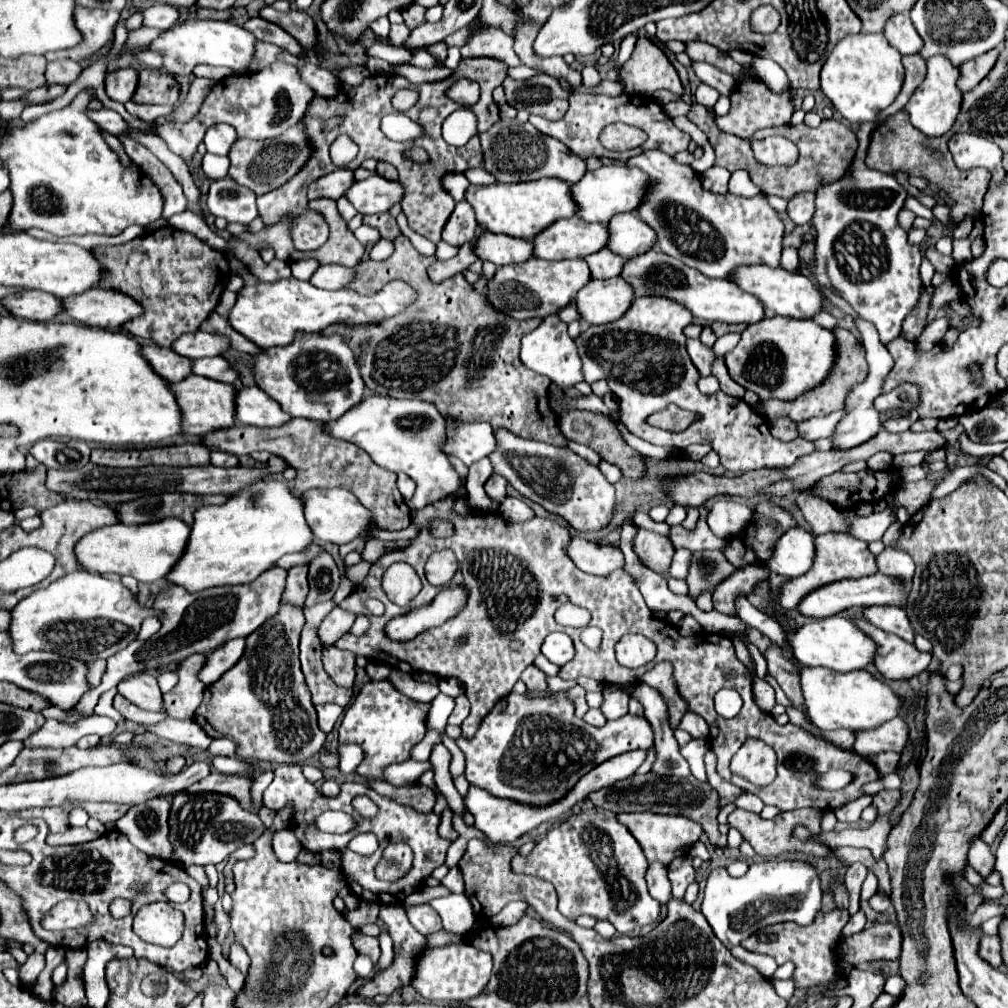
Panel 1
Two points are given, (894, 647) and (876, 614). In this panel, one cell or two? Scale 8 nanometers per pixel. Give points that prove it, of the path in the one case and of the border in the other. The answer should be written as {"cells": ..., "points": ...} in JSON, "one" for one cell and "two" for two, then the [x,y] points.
{"cells":"two","points":[[863,617],[875,628],[879,628],[883,632],[895,634],[895,636],[900,636],[903,640],[914,643]]}

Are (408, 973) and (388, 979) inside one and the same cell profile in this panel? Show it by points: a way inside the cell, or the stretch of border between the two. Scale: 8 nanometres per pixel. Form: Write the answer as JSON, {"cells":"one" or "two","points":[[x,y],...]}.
{"cells":"one","points":[[395,972]]}

